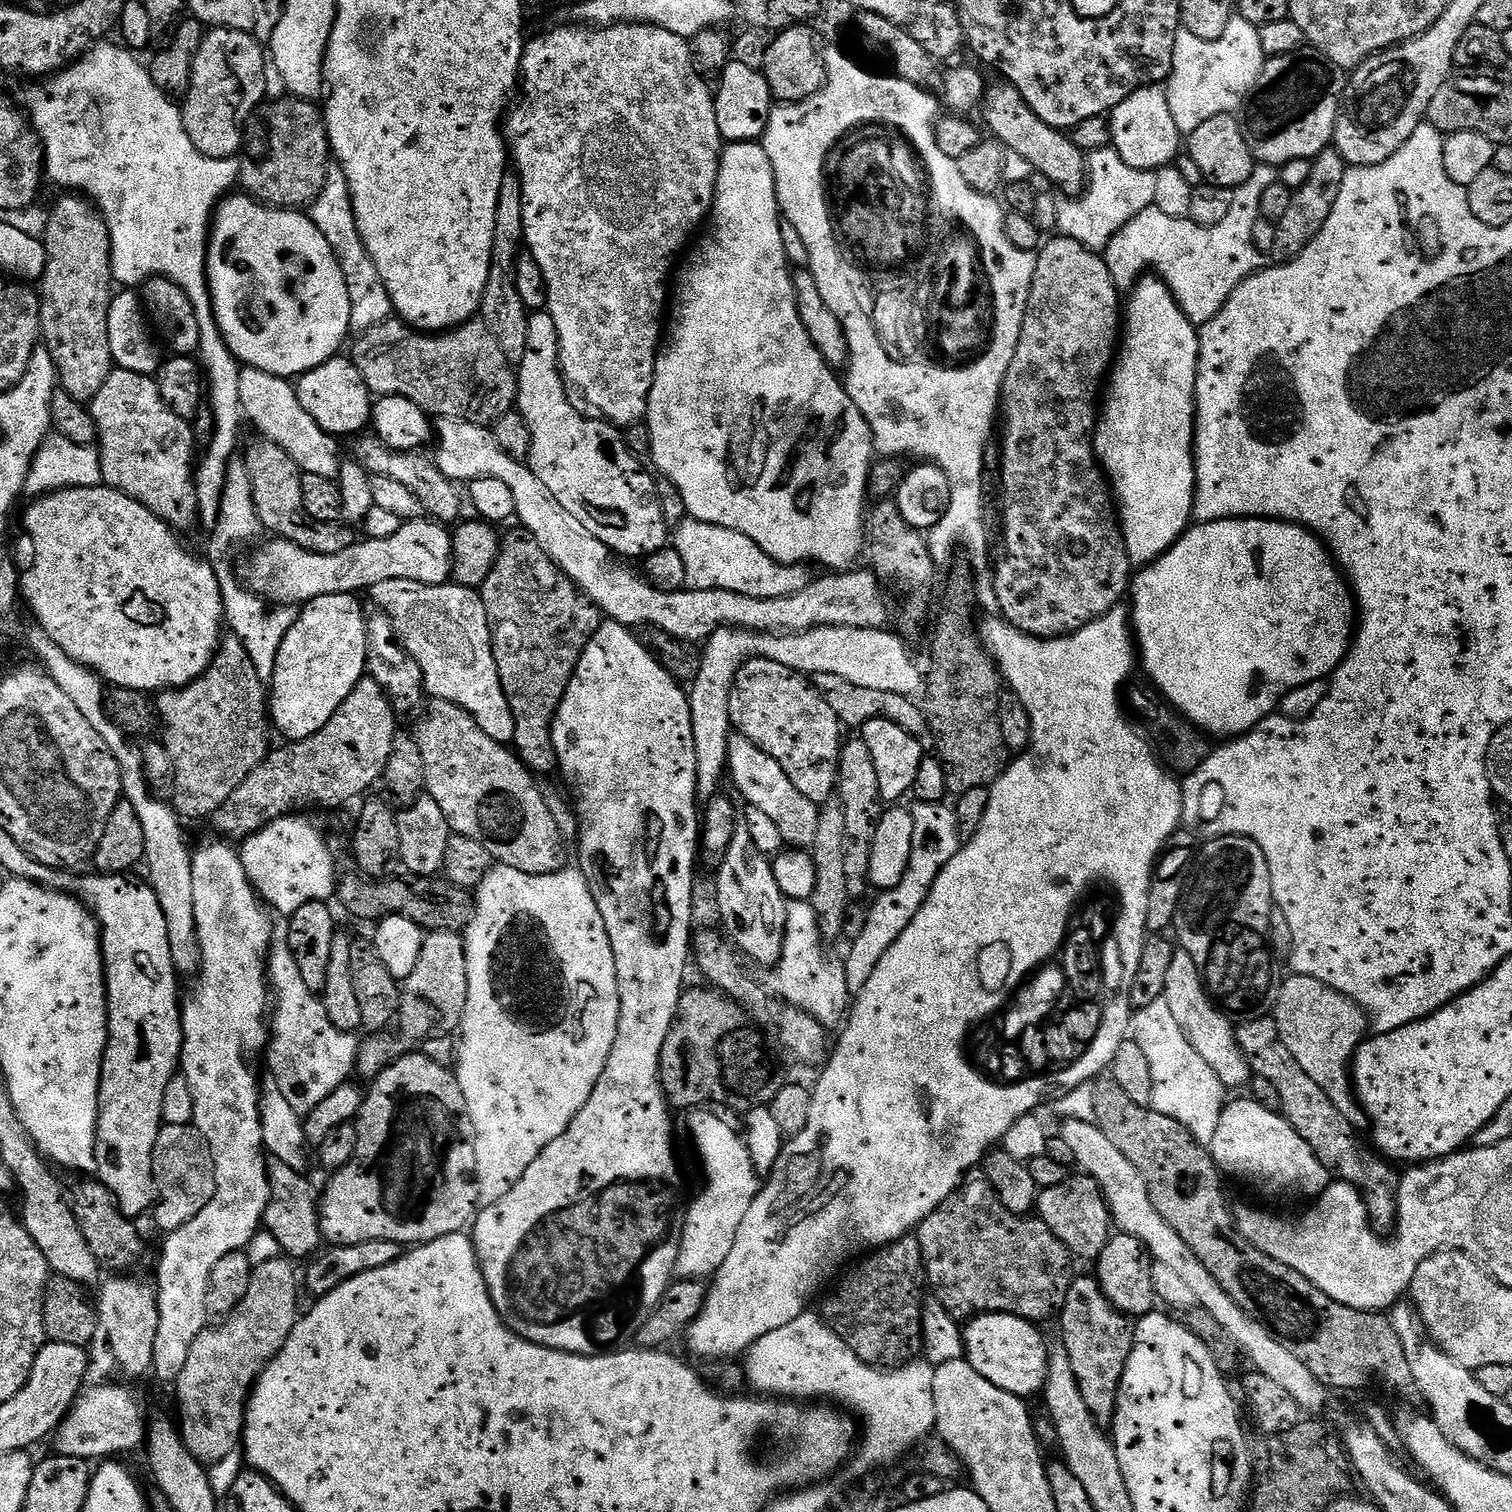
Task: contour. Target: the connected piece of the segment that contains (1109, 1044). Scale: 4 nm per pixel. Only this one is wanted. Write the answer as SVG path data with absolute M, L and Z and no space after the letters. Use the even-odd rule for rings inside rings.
M1124 606L1114 607L1106 614L1102 614L1100 620L1091 620L1084 628L1077 628L1069 631L1067 634L1053 635L1056 636L1053 640L1043 640L1040 636L1027 636L1027 634L1024 633L1027 631L1021 630L1016 626L1009 626L1001 619L988 618L983 622L985 623L984 625L979 625L978 635L984 647L988 649L988 655L995 660L996 667L1000 669L1003 683L1007 685L1007 687L1008 684L1012 687L1009 688L1011 695L1017 696L1022 702L1022 706L1026 706L1026 714L1030 718L1030 726L1032 727L1032 733L1028 739L1027 749L1019 753L1019 755L1005 767L1004 773L998 777L996 783L991 785L990 806L986 806L986 818L982 818L982 822L978 826L974 838L963 841L962 847L958 850L958 854L954 854L954 858L950 858L950 862L946 862L946 866L942 870L942 874L938 874L938 878L934 882L934 886L930 890L926 902L922 902L922 910L918 910L918 914L914 914L914 922L910 922L910 926L906 926L906 930L902 930L902 938L898 938L898 942L894 942L894 946L890 946L890 950L886 950L886 954L882 954L882 962L878 962L878 966L874 966L874 974L870 974L870 982L866 982L866 986L862 986L862 990L855 993L854 999L850 1004L850 1015L847 1017L846 1023L843 1025L843 1028L845 1027L844 1033L841 1034L840 1041L838 1041L837 1044L835 1041L834 1047L831 1049L830 1055L826 1063L823 1065L822 1071L824 1071L824 1073L821 1074L820 1081L817 1082L816 1088L813 1087L811 1089L812 1105L810 1106L810 1119L806 1122L806 1130L802 1130L802 1134L791 1137L791 1139L785 1143L782 1154L774 1166L774 1170L768 1173L766 1179L763 1181L762 1187L756 1193L754 1202L750 1202L750 1210L746 1210L746 1218L742 1218L742 1226L738 1226L738 1234L734 1234L734 1247L731 1248L730 1255L724 1259L722 1266L716 1271L715 1277L711 1281L710 1287L708 1288L708 1296L704 1300L703 1310L700 1311L698 1318L694 1318L694 1322L688 1327L686 1333L688 1348L694 1355L700 1356L699 1358L727 1360L729 1358L743 1357L748 1349L751 1348L752 1344L758 1342L758 1338L762 1338L766 1334L770 1334L782 1326L792 1324L794 1318L798 1318L802 1313L809 1311L811 1304L808 1303L819 1294L820 1287L822 1287L823 1284L847 1262L847 1260L853 1259L852 1261L855 1261L857 1257L867 1253L869 1250L885 1248L887 1244L893 1244L894 1241L900 1240L903 1236L909 1235L913 1230L919 1228L922 1221L924 1221L932 1211L940 1206L942 1202L946 1202L946 1198L948 1198L957 1188L961 1180L963 1180L969 1172L973 1171L973 1169L983 1161L984 1157L1003 1141L1006 1130L1010 1130L1010 1126L1014 1126L1014 1122L1018 1122L1018 1118L1033 1115L1033 1113L1037 1111L1036 1107L1038 1107L1039 1104L1045 1103L1045 1105L1047 1105L1050 1098L1055 1097L1057 1094L1069 1092L1072 1088L1076 1088L1080 1084L1084 1084L1088 1081L1095 1081L1097 1077L1103 1073L1100 1072L1103 1068L1104 1071L1111 1069L1114 1054L1118 1054L1118 1046L1122 1046L1122 1042L1129 1035L1130 1025L1134 1015L1134 1009L1130 1002L1130 986L1136 980L1136 975L1138 974L1138 958L1142 958L1142 950L1144 949L1146 933L1148 932L1148 927L1146 926L1146 910L1148 909L1148 895L1150 894L1150 886L1152 885L1156 861L1160 859L1160 852L1164 849L1164 844L1177 832L1184 819L1184 794L1181 781L1177 779L1177 777L1173 775L1163 763L1161 763L1157 753L1154 751L1153 745L1151 748L1151 746L1148 745L1130 725L1128 725L1128 720L1124 717L1123 710L1120 709L1120 700L1122 704L1122 692L1120 696L1120 687L1127 682L1128 675L1132 672L1132 663L1135 665L1138 660L1137 653L1134 651L1134 633L1130 623L1129 609ZM1094 878L1112 880L1112 888L1122 893L1124 904L1118 909L1118 915L1115 917L1114 922L1118 926L1118 934L1122 934L1122 951L1124 951L1123 970L1109 970L1104 964L1104 956L1076 956L1074 954L1060 956L1060 948L1056 948L1056 940L1060 940L1060 932L1064 930L1064 919L1068 916L1068 904L1072 904L1072 900L1078 898L1076 897L1076 892L1081 892L1091 886L1094 882ZM1008 1080L1012 1080L1012 1084L1016 1084L1016 1088L992 1088L992 1084L1008 1084Z

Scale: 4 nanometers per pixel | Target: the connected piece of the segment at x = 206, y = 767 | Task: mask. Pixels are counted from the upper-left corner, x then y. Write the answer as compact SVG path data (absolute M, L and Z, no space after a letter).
M225 635L212 664L194 682L184 688L165 690L155 697L159 727L164 727L162 743L174 766L174 790L171 805L185 821L211 818L246 782L246 778L268 757L270 708L266 703L266 681L258 678L254 662L237 636Z

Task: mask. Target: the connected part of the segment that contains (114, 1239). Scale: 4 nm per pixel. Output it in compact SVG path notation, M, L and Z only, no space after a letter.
M96 1178L81 1180L84 1180L81 1184L70 1188L72 1213L78 1222L78 1230L82 1230L87 1244L90 1245L90 1251L98 1263L105 1269L113 1268L113 1273L123 1273L125 1271L123 1268L139 1262L140 1255L144 1252L144 1240L140 1237L139 1230L132 1225L135 1223L129 1217L121 1215L116 1200L105 1184L101 1184Z

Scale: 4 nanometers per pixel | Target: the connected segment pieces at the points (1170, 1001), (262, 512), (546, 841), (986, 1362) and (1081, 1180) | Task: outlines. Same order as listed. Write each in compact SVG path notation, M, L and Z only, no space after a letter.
M1177 950L1170 962L1163 1000L1166 1006L1170 1006L1174 1019L1178 1021L1178 1026L1182 1026L1182 1034L1186 1034L1190 1046L1194 1046L1194 1050L1198 1050L1198 1054L1209 1064L1210 1070L1218 1074L1225 1089L1240 1088L1243 1084L1245 1087L1251 1081L1254 1073L1238 1046L1233 1021L1217 1007L1209 996L1198 974L1198 966L1194 966L1194 958L1190 958L1190 954L1186 954L1183 950Z
M261 439L259 443L249 446L246 463L252 475L254 502L263 531L294 542L302 546L302 550L310 550L314 554L342 554L342 550L350 550L350 546L357 543L358 536L348 524L314 522L314 518L306 514L306 506L302 506L302 473L294 458L290 458L282 446L268 440Z
M433 699L419 717L414 739L426 766L427 795L438 802L446 822L457 836L474 838L490 850L493 861L505 868L513 868L527 876L554 874L565 867L564 844L566 838L548 805L549 797L536 785L537 777L520 761L511 747L498 743L464 708L445 700Z
M987 1312L985 1316L974 1316L963 1325L964 1355L970 1366L986 1378L986 1382L994 1382L1002 1390L1021 1398L1029 1398L1043 1393L1044 1380L1048 1377L1048 1348L1044 1344L1044 1336L1037 1325L1030 1320L1023 1320L1010 1314Z
M1085 1174L1077 1175L1069 1175L1058 1186L1039 1189L1034 1208L1038 1219L1050 1226L1054 1238L1061 1240L1073 1257L1094 1262L1102 1254L1114 1225L1098 1182Z

